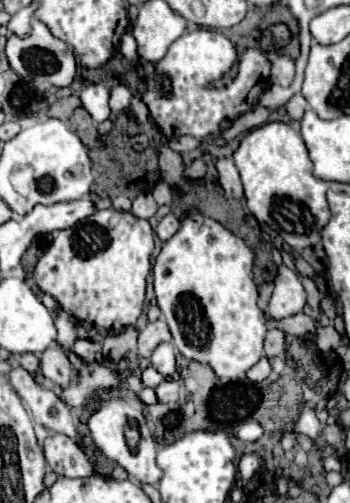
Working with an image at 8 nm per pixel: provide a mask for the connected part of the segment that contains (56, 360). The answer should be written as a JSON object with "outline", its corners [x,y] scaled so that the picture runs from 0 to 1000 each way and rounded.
{"outline":[[[151,686],[151,690],[140,690],[140,698],[123,698],[123,706],[117,706],[117,746],[151,769],[169,769],[169,773],[197,769],[203,742],[209,742],[209,726],[203,726],[203,718],[197,718],[197,710],[186,706],[180,694]]]}

